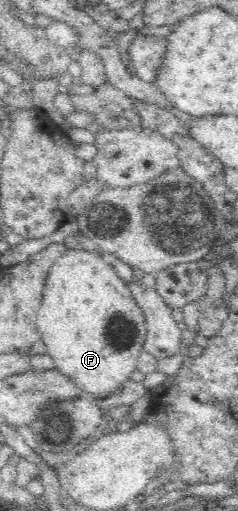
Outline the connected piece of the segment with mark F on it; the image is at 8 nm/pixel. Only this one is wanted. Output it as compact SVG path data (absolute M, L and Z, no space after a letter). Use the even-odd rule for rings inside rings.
M69 249L61 258L58 258L48 274L42 303L36 314L36 323L39 334L41 335L40 342L44 343L47 347L47 354L53 359L55 371L61 373L69 382L73 383L74 386L78 388L77 393L87 396L93 394L95 399L106 399L115 396L122 390L125 384L131 380L131 374L137 370L139 364L137 358L139 358L139 355L141 355L143 351L141 348L144 346L146 336L145 319L143 318L139 305L137 305L137 302L133 299L131 291L127 288L127 285L125 285L125 281L119 278L119 276L115 274L115 271L113 271L113 268L107 263L107 257L102 258L95 252L81 251L81 249Z

